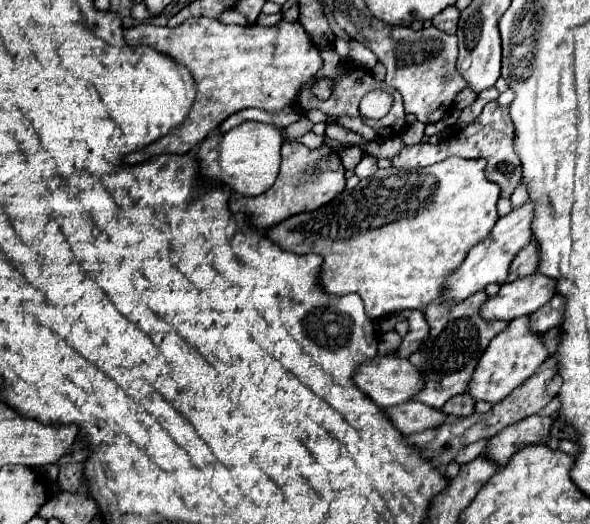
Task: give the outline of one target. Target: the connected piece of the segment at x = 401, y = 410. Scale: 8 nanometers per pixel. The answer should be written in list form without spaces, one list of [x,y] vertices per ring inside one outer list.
[[[416,400],[392,406],[386,410],[386,414],[394,422],[394,426],[406,436],[424,432],[428,428],[438,428],[440,424],[444,424],[448,420],[448,414],[444,414],[442,410],[428,408],[426,404],[416,402]]]

